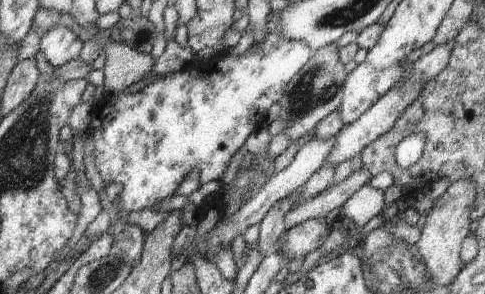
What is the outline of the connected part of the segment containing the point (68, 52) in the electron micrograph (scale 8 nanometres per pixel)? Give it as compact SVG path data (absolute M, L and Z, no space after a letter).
M57 25L41 36L40 50L45 59L58 68L73 59L78 59L79 54L85 50L85 45L77 37L77 33Z

